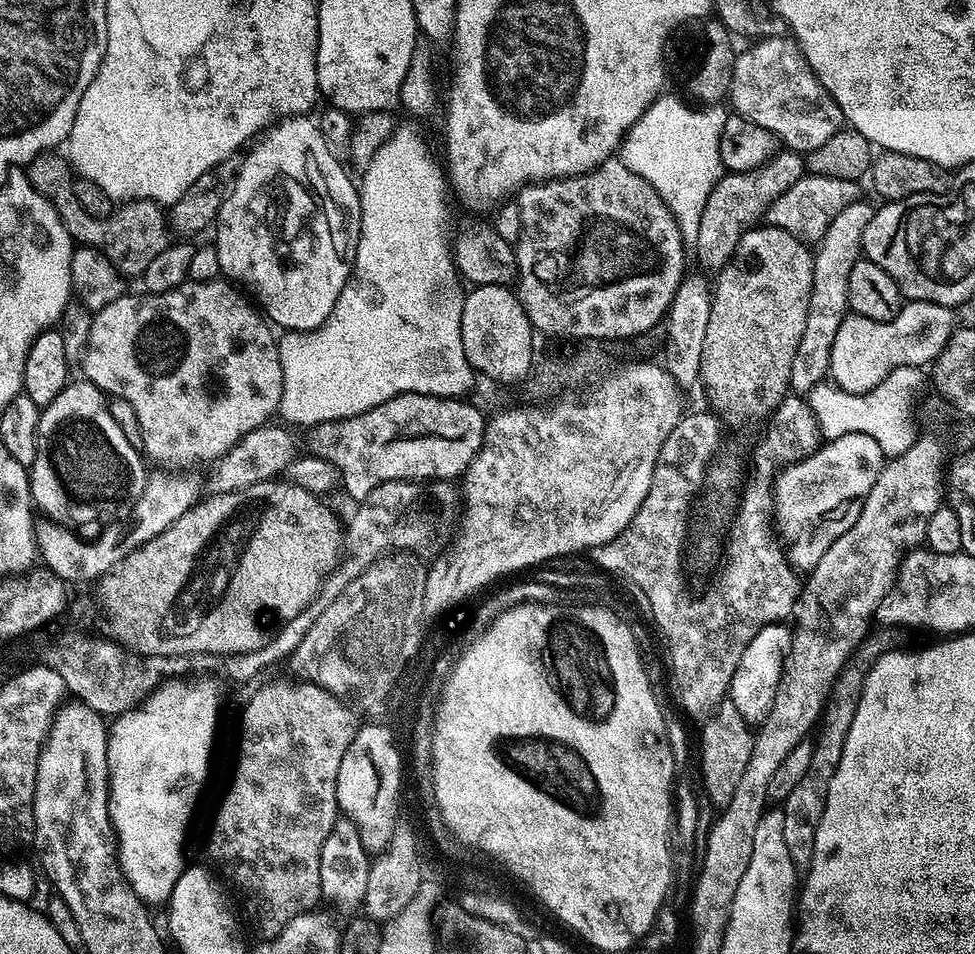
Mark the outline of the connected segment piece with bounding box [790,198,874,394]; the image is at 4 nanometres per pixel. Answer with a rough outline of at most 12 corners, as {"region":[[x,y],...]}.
{"region":[[864,198],[835,213],[815,249],[793,393],[829,375],[874,208]]}

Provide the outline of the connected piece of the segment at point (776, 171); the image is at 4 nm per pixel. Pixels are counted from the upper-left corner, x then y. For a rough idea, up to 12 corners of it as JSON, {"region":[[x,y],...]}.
{"region":[[791,150],[710,190],[697,258],[713,270],[736,253],[770,202],[806,175]]}

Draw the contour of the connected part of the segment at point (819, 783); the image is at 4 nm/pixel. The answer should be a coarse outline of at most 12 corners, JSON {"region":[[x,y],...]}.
{"region":[[857,697],[833,701],[810,768],[782,802],[782,834],[797,869],[814,834]]}

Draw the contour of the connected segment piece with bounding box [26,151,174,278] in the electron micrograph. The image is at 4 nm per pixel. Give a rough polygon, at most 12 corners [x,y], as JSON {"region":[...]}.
{"region":[[63,155],[26,166],[77,245],[97,248],[125,278],[173,239],[169,213],[130,200],[108,216],[74,198]]}

